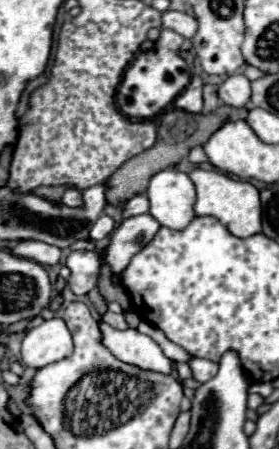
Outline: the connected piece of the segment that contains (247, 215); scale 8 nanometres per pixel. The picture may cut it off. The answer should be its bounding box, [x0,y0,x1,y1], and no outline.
[189,168,261,238]

